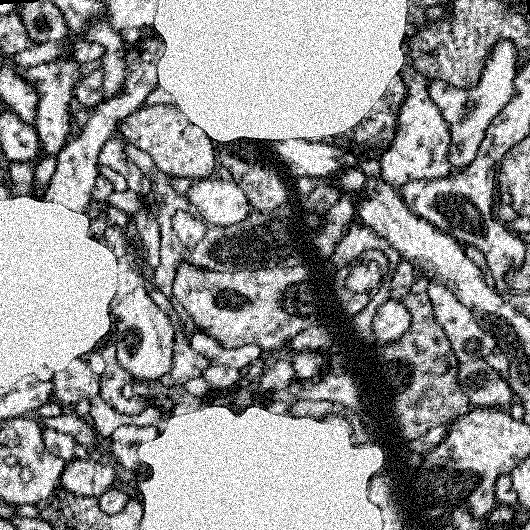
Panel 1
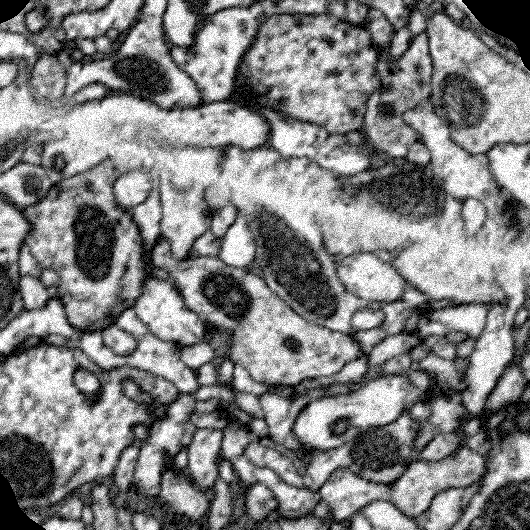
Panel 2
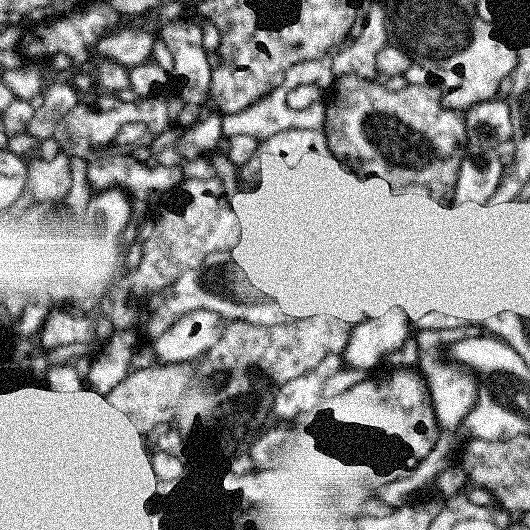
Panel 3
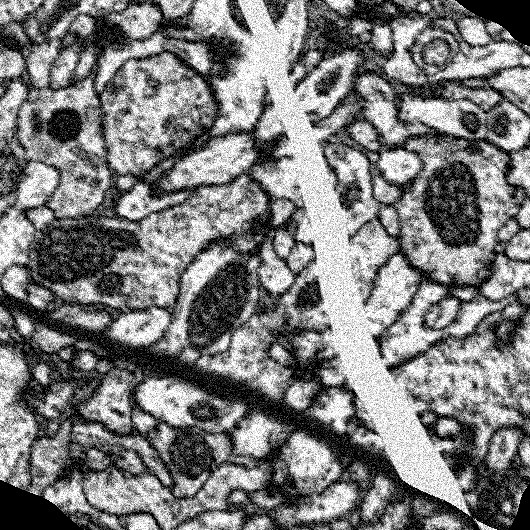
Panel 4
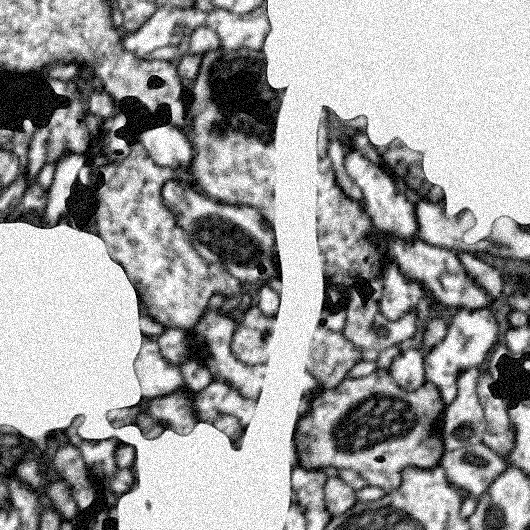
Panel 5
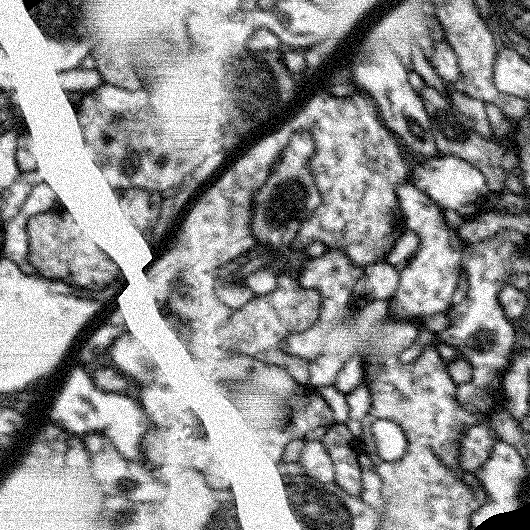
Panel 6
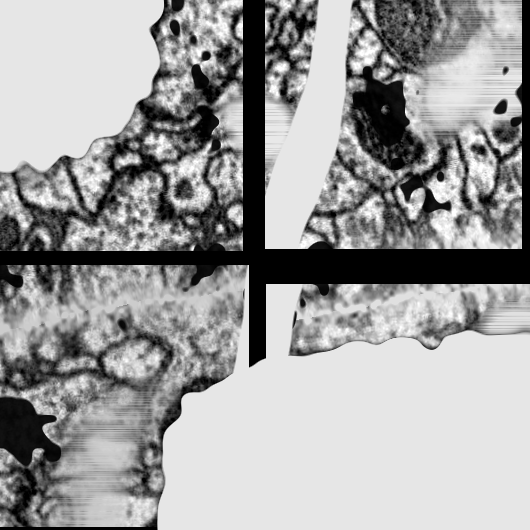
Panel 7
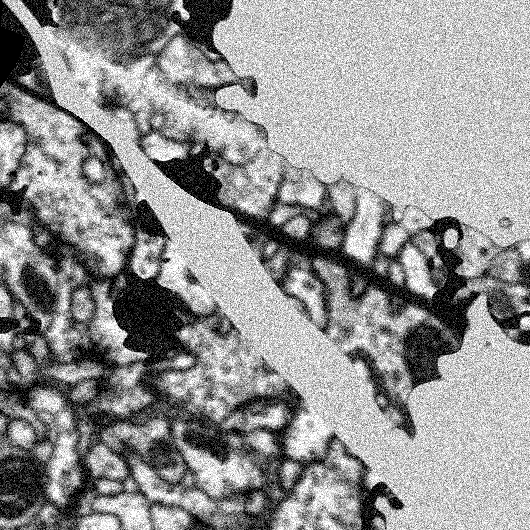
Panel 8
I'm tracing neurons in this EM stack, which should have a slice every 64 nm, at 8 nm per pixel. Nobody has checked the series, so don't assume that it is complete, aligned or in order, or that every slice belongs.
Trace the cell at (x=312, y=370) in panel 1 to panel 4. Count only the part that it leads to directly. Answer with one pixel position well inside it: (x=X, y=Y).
(x=334, y=371)

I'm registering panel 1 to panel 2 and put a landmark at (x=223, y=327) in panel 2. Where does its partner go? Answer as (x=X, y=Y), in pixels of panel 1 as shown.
(x=299, y=327)

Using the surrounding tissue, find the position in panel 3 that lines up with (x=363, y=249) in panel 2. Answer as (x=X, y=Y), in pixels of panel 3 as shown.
(x=223, y=343)

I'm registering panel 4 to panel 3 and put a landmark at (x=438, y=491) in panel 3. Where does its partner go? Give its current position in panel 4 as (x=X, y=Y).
(x=126, y=24)

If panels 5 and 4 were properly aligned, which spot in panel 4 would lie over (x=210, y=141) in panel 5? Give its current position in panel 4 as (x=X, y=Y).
(x=118, y=294)

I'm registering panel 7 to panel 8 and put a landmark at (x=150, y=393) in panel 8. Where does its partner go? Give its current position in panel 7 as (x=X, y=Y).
(x=51, y=201)

